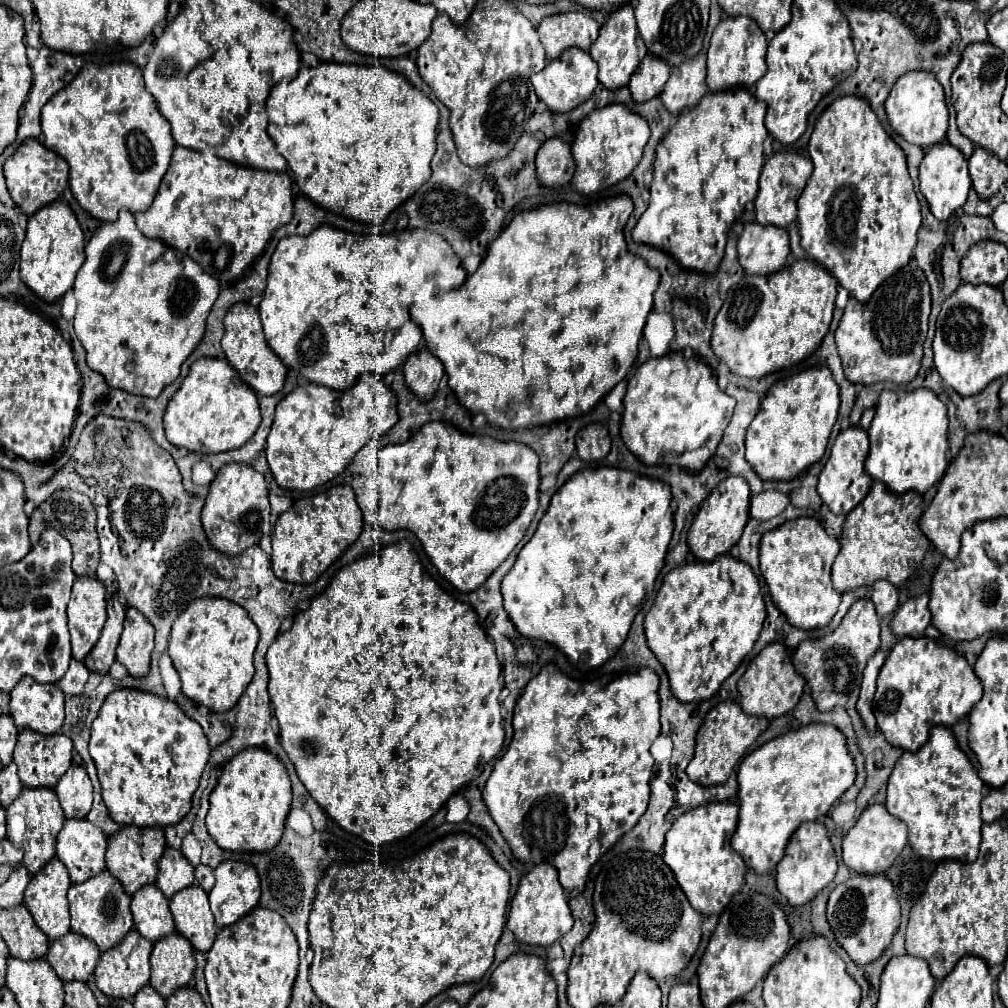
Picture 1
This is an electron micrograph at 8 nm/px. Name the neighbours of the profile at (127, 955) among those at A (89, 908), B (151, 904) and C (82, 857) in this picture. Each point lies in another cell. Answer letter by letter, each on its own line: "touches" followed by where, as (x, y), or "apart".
A: touches (118, 942)
B: touches (142, 935)
C: apart

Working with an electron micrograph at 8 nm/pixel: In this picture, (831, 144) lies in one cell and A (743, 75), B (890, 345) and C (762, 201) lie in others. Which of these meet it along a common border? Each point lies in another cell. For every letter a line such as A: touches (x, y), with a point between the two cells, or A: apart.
A: apart
B: touches (878, 285)
C: touches (806, 184)

